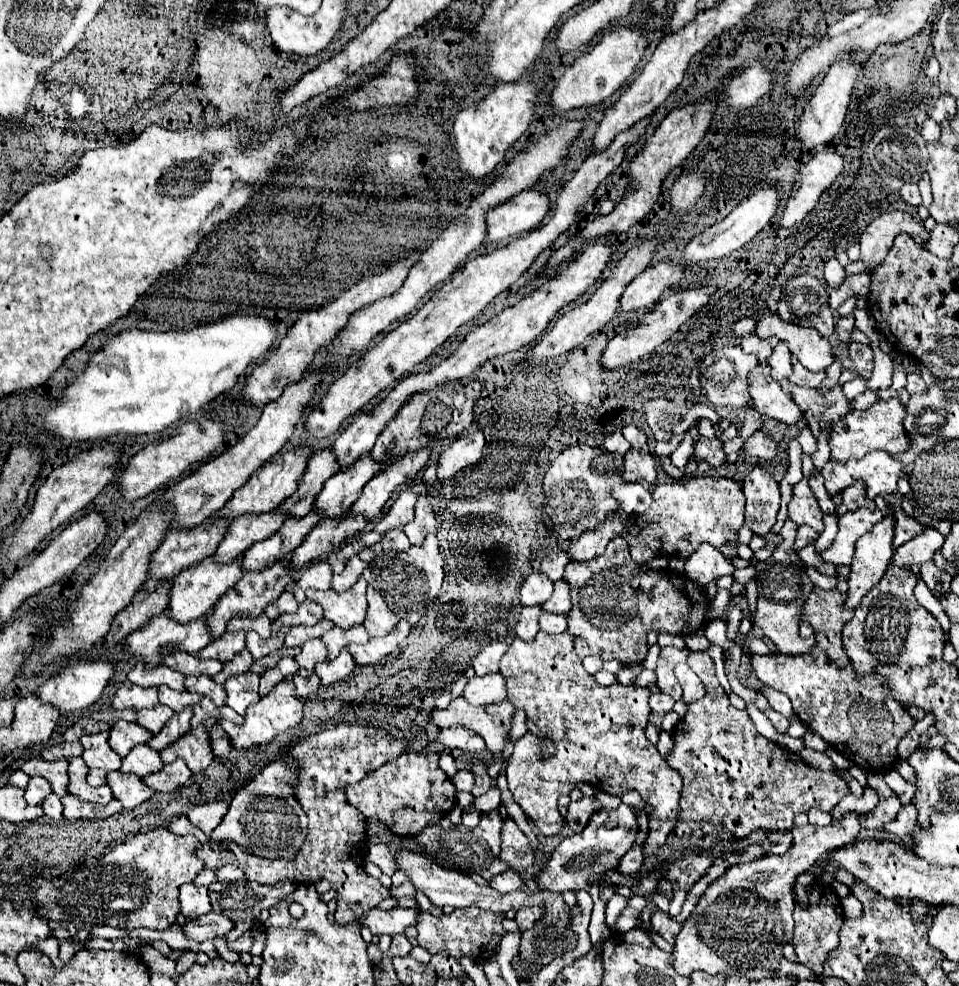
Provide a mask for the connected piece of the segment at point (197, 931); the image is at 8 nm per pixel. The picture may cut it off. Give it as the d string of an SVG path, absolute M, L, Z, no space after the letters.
M215 911L189 919L187 925L183 927L183 933L189 939L195 941L207 941L207 939L215 939L215 937L225 937L234 926L234 921L224 915L219 915Z

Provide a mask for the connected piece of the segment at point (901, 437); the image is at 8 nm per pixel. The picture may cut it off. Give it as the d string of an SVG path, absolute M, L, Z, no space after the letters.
M893 397L889 401L879 399L875 405L871 405L865 411L853 411L849 415L845 415L841 421L833 423L833 431L831 431L831 461L837 463L845 463L849 459L861 459L863 455L867 455L869 451L889 451L893 455L905 453L909 449L909 433L903 427L903 419L905 419L905 407L903 403Z

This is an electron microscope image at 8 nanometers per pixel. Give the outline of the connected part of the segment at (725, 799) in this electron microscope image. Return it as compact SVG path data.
M705 651L689 653L687 663L703 681L707 693L703 699L691 701L687 705L685 717L679 719L679 723L671 731L675 747L667 755L667 763L683 779L683 791L681 791L681 799L679 799L679 815L677 815L677 825L675 825L675 835L679 839L687 839L693 845L697 843L703 847L713 845L715 843L713 823L717 823L717 819L713 819L713 817L723 817L721 821L727 825L737 823L739 827L749 827L749 831L757 831L757 829L789 831L793 825L793 817L797 813L807 813L811 807L831 813L837 807L837 803L845 795L849 795L847 783L837 773L813 769L797 753L791 755L788 749L765 739L755 729L747 711L735 709L729 703L719 679L715 677L713 661Z

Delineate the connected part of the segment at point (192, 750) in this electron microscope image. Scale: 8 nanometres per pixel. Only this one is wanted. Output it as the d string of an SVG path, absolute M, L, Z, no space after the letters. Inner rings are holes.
M203 725L191 729L185 737L181 737L173 745L165 747L161 751L161 759L163 759L163 763L173 763L175 759L183 759L193 773L207 769L213 761L209 731Z

